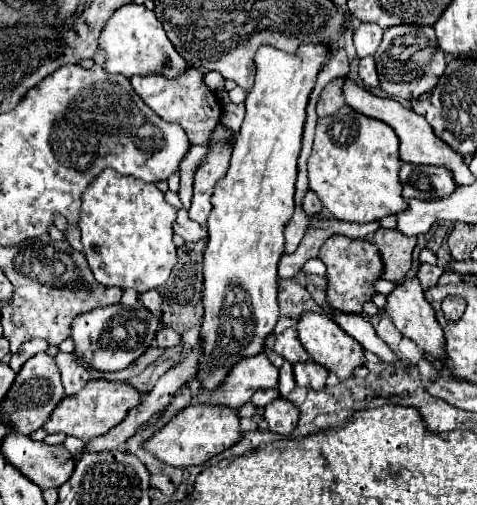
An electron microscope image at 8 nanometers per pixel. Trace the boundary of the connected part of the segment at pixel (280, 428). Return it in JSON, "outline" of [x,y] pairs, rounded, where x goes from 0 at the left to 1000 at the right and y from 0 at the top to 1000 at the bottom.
{"outline":[[[583,786],[583,790],[574,790],[570,798],[562,798],[553,810],[558,810],[558,814],[553,814],[553,826],[558,826],[558,834],[562,834],[562,846],[566,846],[566,853],[574,853],[574,857],[604,861],[604,857],[621,846],[621,838],[625,838],[629,814],[625,814],[625,806],[621,806],[612,794],[604,794],[604,790]]]}

